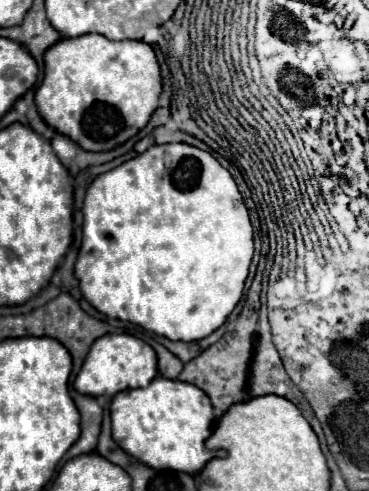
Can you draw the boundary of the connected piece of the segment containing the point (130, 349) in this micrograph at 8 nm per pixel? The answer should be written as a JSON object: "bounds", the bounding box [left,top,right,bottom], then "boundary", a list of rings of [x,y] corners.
{"bounds":[74,334,156,396],"boundary":[[[106,334],[92,344],[74,380],[74,390],[86,396],[114,396],[122,390],[148,386],[156,374],[156,352],[144,340],[130,334]]]}

